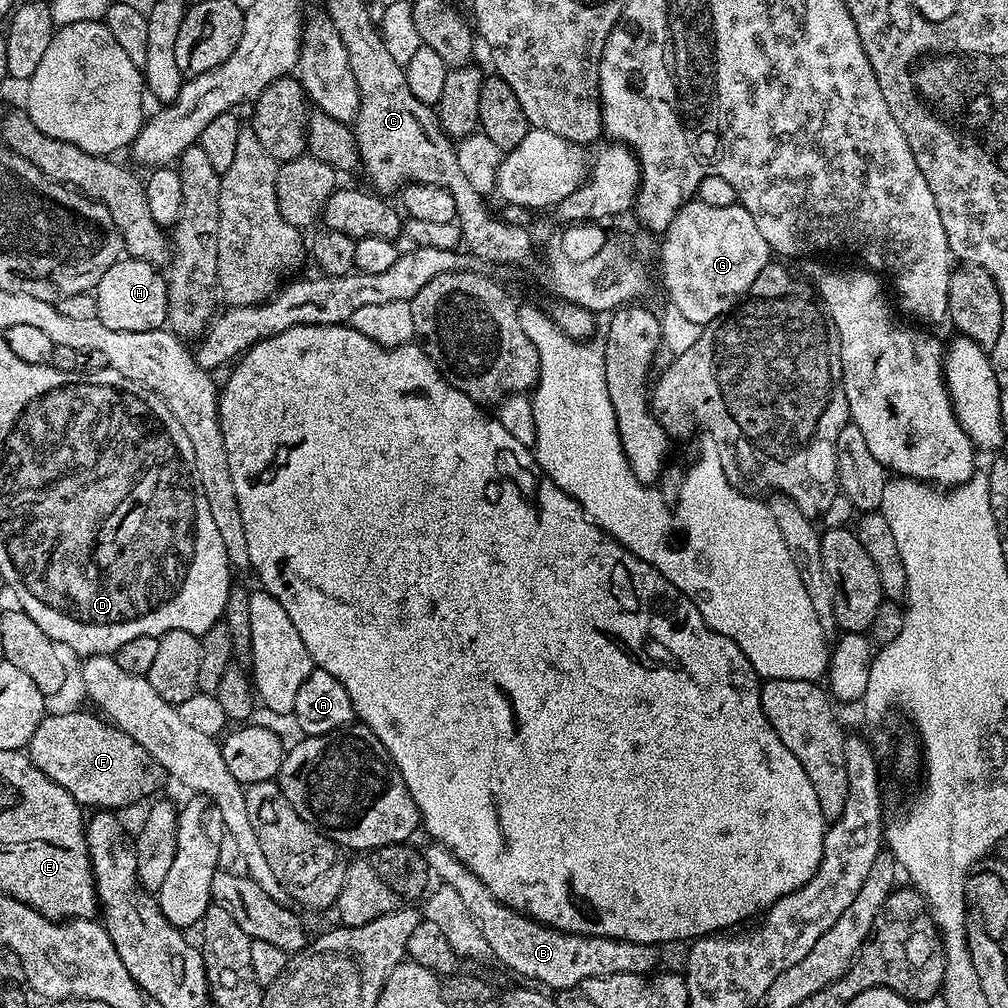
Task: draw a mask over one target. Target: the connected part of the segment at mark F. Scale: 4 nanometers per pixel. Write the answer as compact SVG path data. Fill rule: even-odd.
M73 710L45 715L30 738L27 756L82 806L96 804L92 806L100 810L121 810L127 804L155 797L166 781L164 767L121 728L96 716Z

